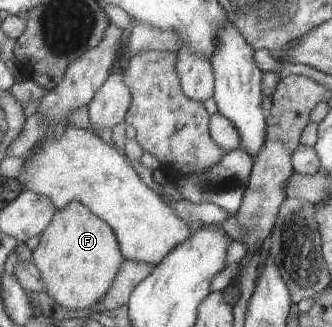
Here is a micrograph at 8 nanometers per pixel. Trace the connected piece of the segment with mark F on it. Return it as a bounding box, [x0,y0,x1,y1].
[32,201,126,311]

